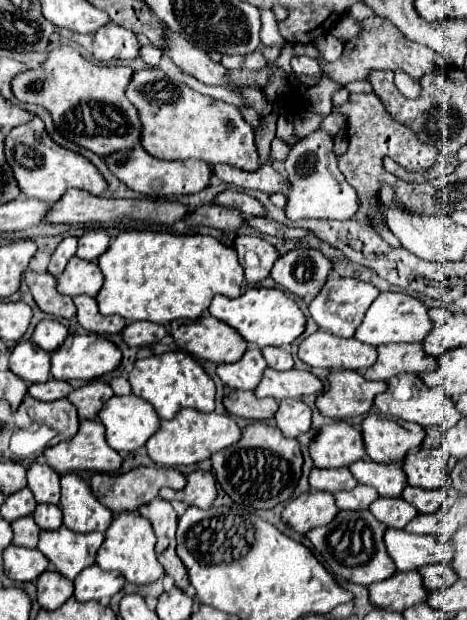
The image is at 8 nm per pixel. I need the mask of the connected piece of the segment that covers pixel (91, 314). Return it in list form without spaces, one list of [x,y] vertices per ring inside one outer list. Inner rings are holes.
[[[77,295],[75,299],[77,305],[77,321],[91,333],[97,335],[111,335],[111,333],[119,333],[125,327],[125,319],[123,317],[105,317],[99,313],[97,309],[97,301],[89,295]]]

